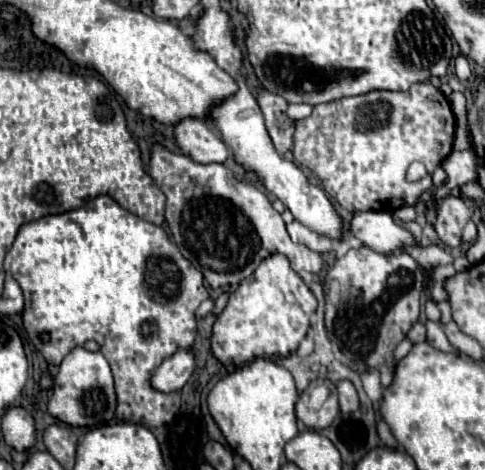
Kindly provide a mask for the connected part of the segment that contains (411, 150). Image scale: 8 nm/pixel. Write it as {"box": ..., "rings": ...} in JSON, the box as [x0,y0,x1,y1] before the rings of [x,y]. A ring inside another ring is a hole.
{"box":[292,82,456,212],"rings":[[[422,82],[412,84],[410,90],[406,92],[372,90],[362,96],[340,98],[328,104],[314,106],[308,118],[296,120],[292,154],[296,164],[310,168],[320,178],[326,194],[336,198],[342,208],[350,212],[368,212],[368,210],[394,212],[402,206],[416,206],[422,192],[434,188],[430,176],[418,182],[408,182],[406,170],[414,160],[418,160],[428,168],[428,172],[432,172],[450,154],[454,130],[456,118],[452,114],[450,102],[430,82]]]}

